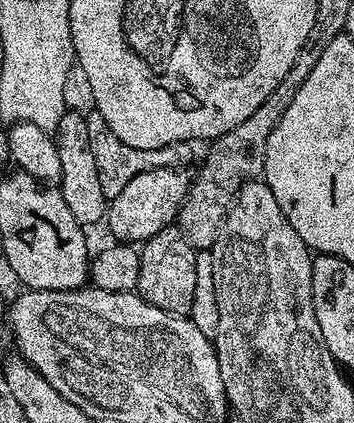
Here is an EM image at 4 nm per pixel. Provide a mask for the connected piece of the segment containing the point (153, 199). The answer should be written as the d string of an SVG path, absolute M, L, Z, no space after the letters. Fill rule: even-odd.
M172 167L136 173L136 177L132 177L132 181L128 181L128 185L124 185L121 193L116 198L109 200L105 222L110 223L110 231L114 234L113 238L131 245L141 245L156 233L160 233L160 229L171 226L177 220L178 211L186 199L188 190L188 179L182 175L185 174L181 170Z

